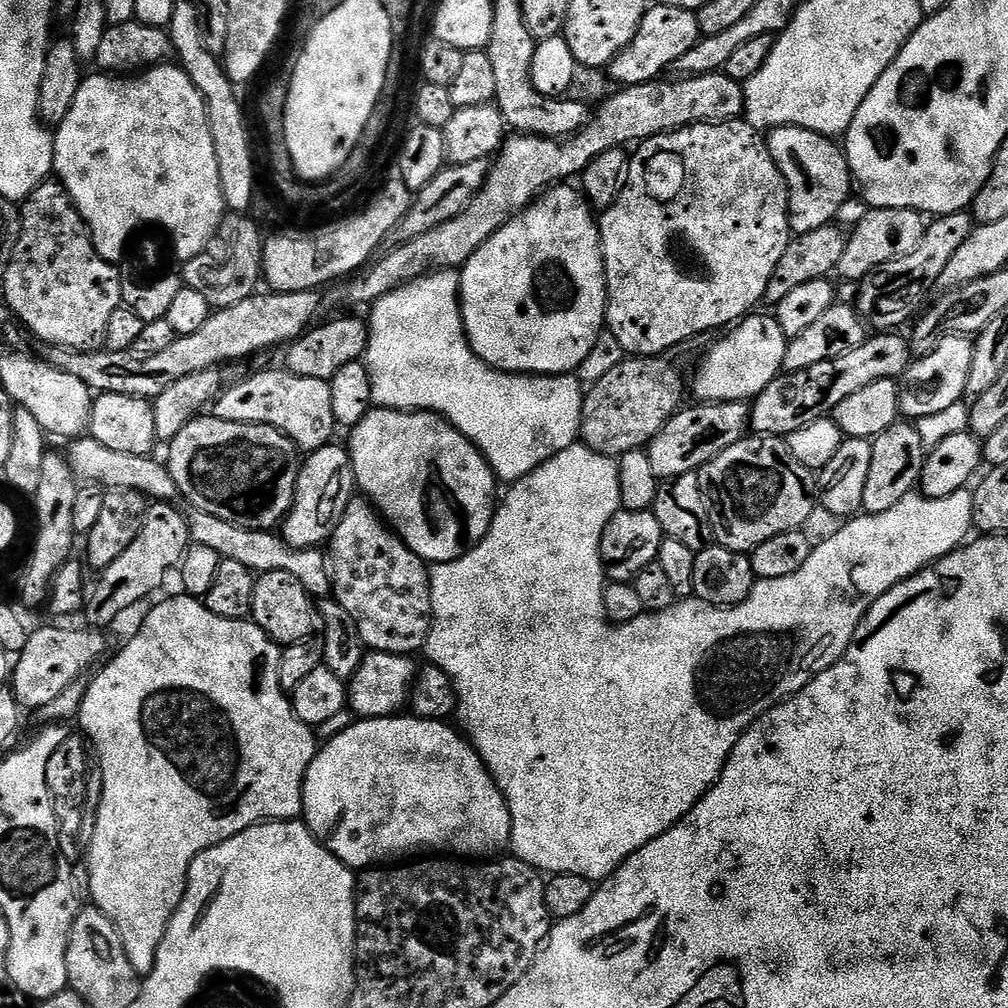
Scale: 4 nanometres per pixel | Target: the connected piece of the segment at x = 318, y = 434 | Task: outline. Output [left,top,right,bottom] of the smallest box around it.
[211,370,338,453]

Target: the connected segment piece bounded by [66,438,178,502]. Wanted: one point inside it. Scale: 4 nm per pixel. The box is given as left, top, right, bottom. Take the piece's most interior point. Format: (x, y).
(90, 462)

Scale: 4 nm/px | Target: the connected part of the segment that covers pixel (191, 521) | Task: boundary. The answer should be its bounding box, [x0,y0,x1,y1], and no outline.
[187,508,332,598]

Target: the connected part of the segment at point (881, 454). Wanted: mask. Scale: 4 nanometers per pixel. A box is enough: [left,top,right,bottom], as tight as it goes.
[862,423,926,516]

